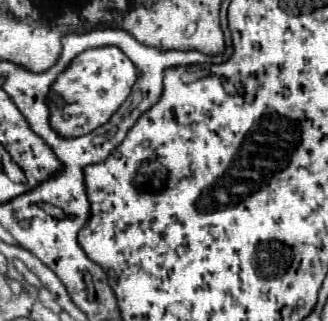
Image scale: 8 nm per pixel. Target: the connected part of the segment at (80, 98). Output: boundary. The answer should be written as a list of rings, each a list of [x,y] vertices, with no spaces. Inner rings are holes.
[[[114,45],[86,49],[84,53],[80,53],[70,61],[64,73],[60,73],[50,87],[48,97],[62,99],[62,105],[48,105],[52,129],[66,139],[92,133],[96,127],[104,125],[112,117],[112,113],[126,101],[134,81],[136,81],[136,67],[124,55],[122,49]]]

